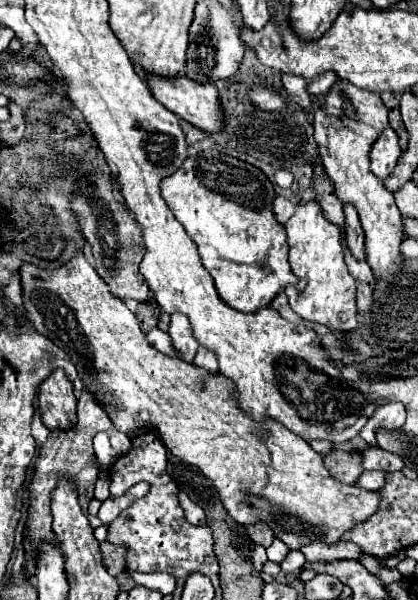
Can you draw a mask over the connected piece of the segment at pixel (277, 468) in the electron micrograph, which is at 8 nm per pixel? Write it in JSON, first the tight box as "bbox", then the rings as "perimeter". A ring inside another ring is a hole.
{"bbox":[19,249,379,549],"perimeter":[[[81,249],[73,253],[71,261],[57,269],[41,269],[33,263],[23,263],[19,275],[27,317],[35,323],[35,329],[41,335],[55,341],[71,357],[83,387],[95,395],[97,403],[113,421],[113,427],[121,433],[139,431],[141,427],[157,429],[161,441],[175,457],[189,465],[197,465],[215,485],[223,507],[235,521],[267,521],[287,547],[299,549],[303,543],[315,539],[337,543],[353,523],[365,521],[377,511],[379,495],[333,479],[325,469],[321,455],[315,453],[305,439],[293,435],[293,431],[285,431],[275,419],[255,421],[247,415],[237,403],[237,387],[231,379],[225,379],[221,373],[195,367],[193,363],[171,359],[149,347],[135,313],[121,299],[109,293],[109,287],[95,273],[95,267],[85,259]]]}

